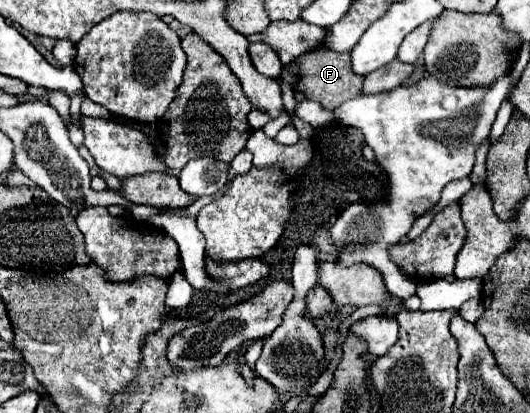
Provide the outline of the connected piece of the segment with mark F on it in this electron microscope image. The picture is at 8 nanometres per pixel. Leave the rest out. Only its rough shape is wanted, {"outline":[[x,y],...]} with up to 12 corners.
{"outline":[[327,47],[297,59],[297,91],[337,109],[365,77]]}

